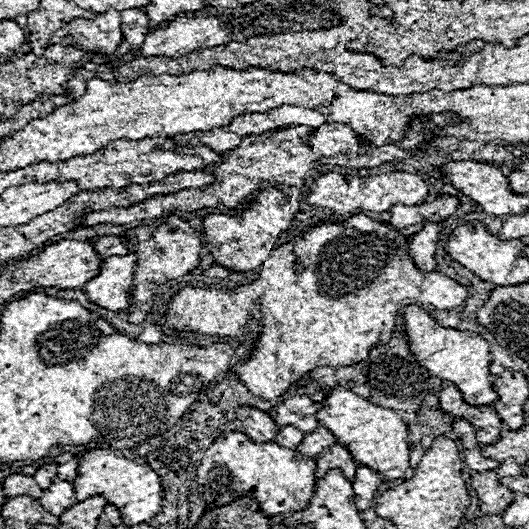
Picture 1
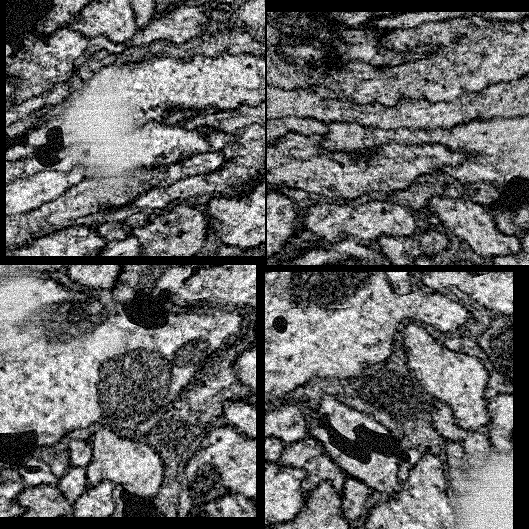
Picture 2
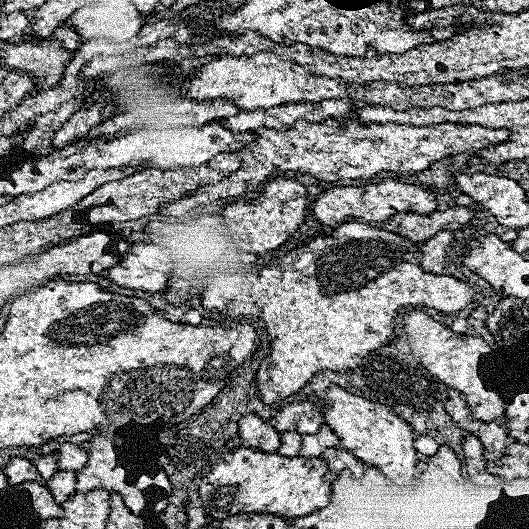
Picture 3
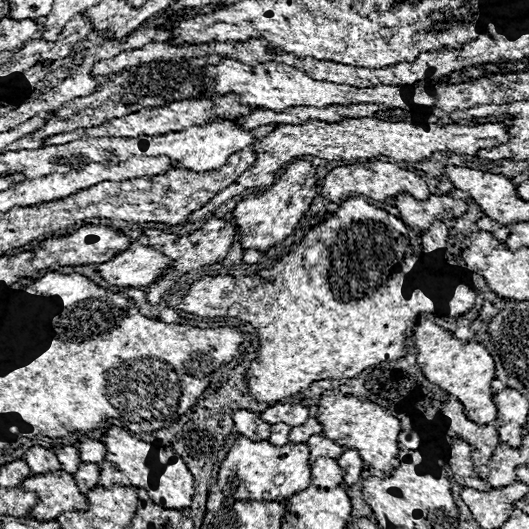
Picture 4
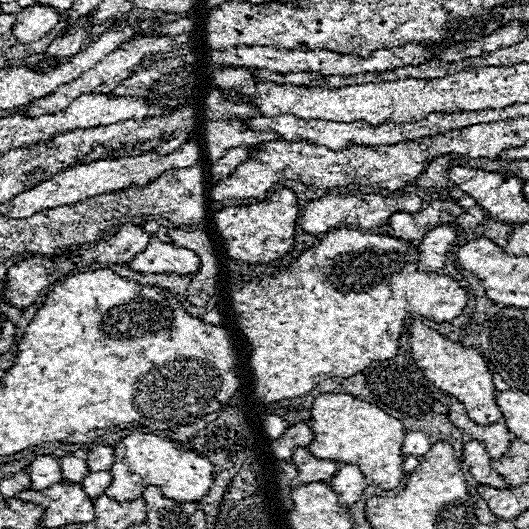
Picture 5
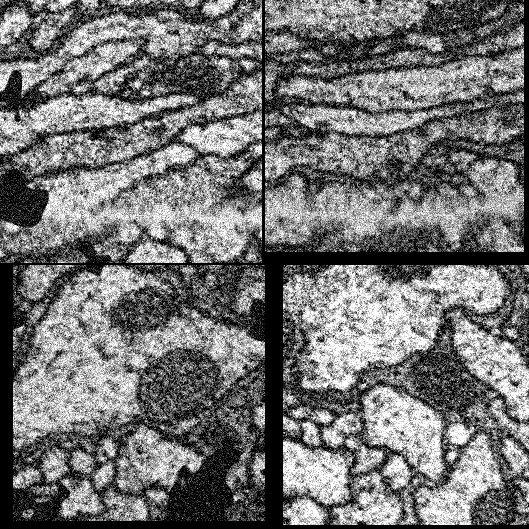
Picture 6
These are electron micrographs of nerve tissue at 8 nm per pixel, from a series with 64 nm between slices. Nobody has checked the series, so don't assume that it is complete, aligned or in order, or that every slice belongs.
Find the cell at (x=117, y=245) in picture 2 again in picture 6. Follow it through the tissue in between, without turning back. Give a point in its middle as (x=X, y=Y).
(x=146, y=255)

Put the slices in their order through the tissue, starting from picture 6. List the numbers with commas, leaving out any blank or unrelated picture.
6, 5, 4, 3, 2, 1

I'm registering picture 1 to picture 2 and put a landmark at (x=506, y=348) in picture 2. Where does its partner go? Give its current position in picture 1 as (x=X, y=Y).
(x=509, y=323)

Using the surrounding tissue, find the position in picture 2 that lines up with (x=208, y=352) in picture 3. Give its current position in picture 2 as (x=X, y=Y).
(x=184, y=338)

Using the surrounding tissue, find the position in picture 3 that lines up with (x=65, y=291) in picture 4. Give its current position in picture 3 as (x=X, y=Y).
(x=78, y=296)

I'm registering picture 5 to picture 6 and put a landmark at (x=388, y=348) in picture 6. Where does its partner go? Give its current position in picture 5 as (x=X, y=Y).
(x=350, y=355)

